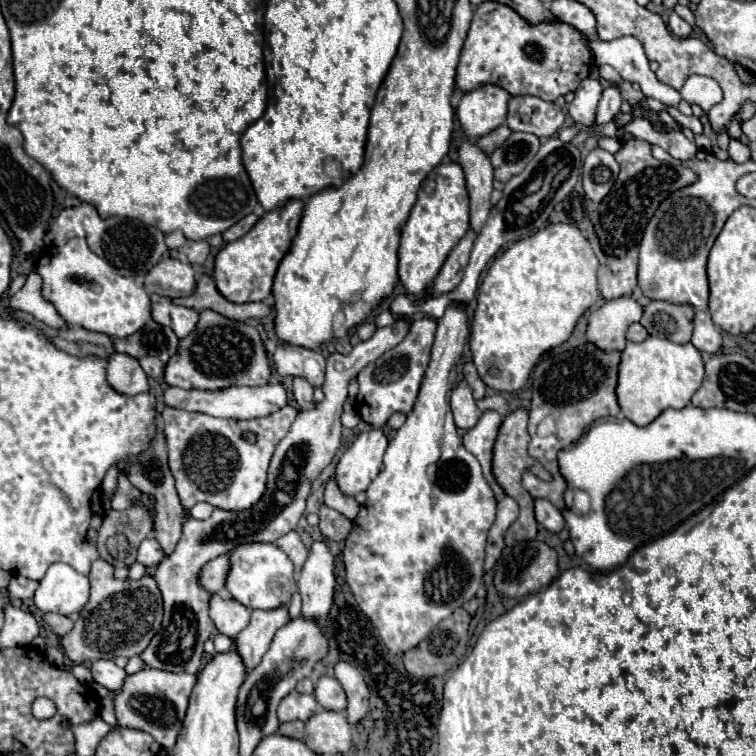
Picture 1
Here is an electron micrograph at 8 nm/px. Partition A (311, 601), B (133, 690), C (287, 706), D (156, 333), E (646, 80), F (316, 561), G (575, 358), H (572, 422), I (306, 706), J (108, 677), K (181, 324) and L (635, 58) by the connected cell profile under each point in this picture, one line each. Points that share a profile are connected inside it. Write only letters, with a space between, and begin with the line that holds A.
A F
B
C I
D
E L
G H
J
K

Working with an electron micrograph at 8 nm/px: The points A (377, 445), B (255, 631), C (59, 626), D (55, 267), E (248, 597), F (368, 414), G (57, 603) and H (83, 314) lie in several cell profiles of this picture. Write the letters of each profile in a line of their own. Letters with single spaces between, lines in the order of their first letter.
A
B
C
D H
E
F
G

